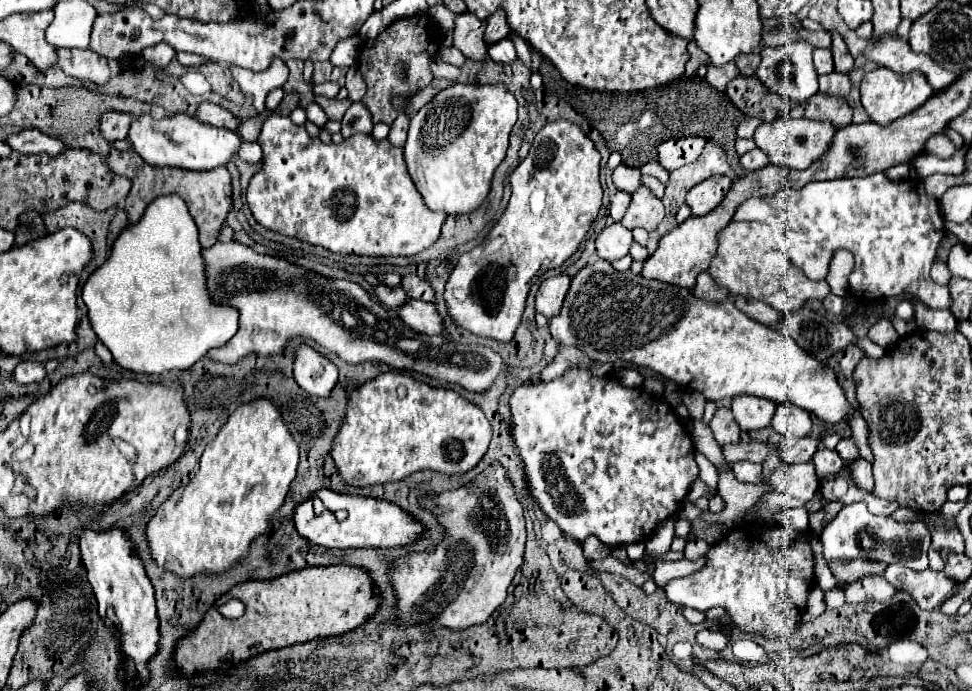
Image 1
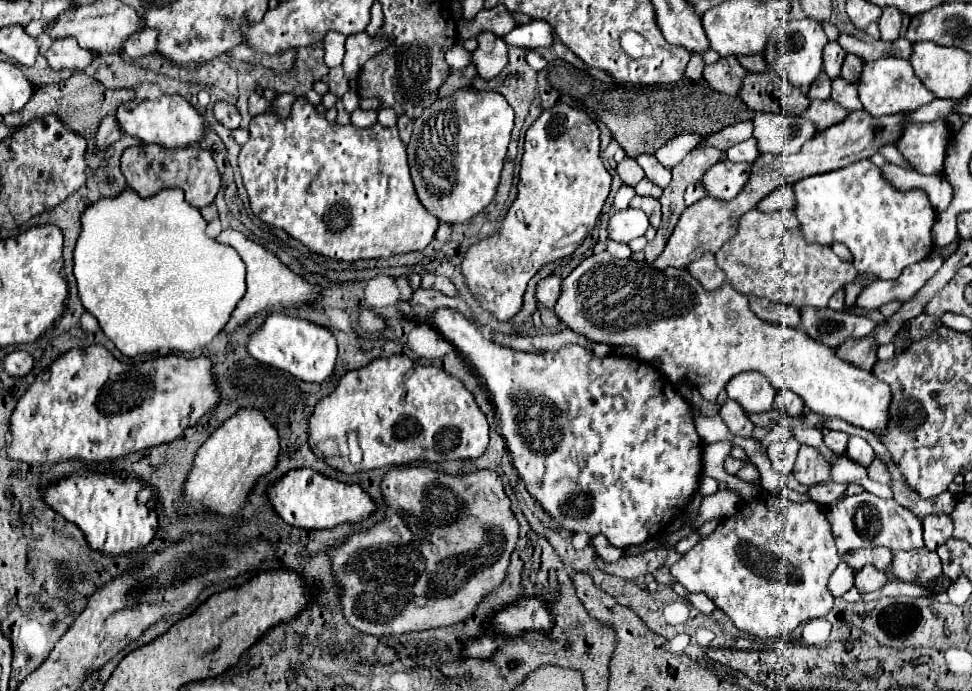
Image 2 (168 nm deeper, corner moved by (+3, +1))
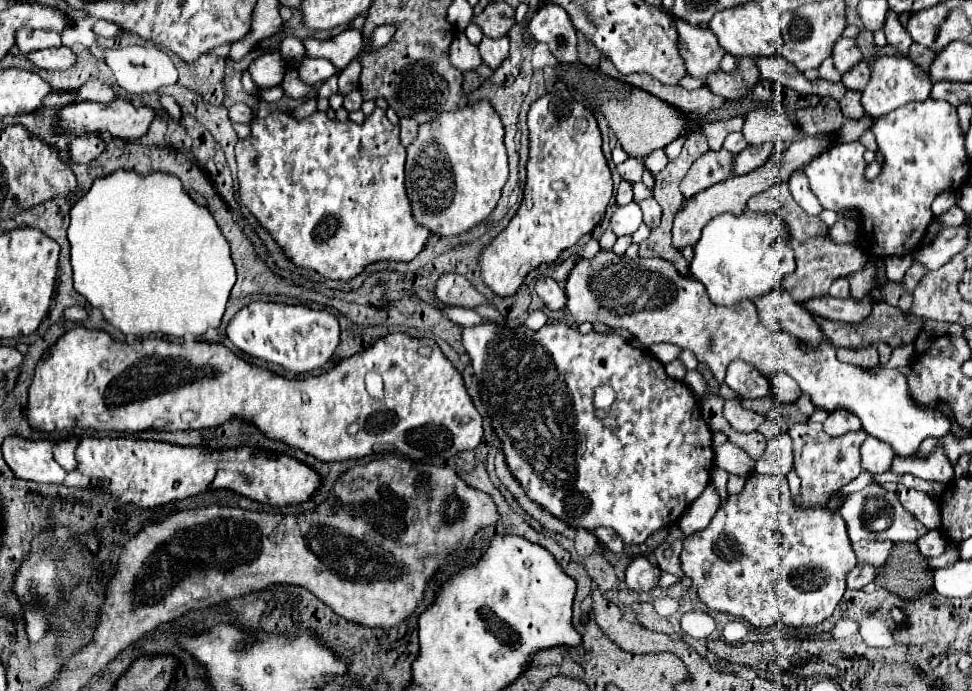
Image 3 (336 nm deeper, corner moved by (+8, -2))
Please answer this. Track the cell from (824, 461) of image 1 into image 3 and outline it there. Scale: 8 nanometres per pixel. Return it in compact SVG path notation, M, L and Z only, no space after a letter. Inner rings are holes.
M833 412L829 414L829 418L823 422L823 430L829 436L843 436L847 432L859 432L859 420L855 420L855 416L847 414L847 412Z

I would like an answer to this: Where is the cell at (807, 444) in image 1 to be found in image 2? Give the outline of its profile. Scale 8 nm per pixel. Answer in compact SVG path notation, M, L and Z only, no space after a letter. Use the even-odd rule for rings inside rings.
M784 439L784 441L774 441L768 447L768 457L772 461L772 469L778 475L790 475L794 469L794 461L798 455L800 443L796 439Z

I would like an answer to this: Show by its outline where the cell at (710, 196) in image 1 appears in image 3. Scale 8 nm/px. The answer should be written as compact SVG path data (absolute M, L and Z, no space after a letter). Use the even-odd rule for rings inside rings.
M763 144L759 148L755 146L747 146L743 152L739 152L735 158L733 158L733 172L731 176L745 176L749 172L753 172L755 168L759 168L771 154L775 154L779 148L783 148L785 144Z

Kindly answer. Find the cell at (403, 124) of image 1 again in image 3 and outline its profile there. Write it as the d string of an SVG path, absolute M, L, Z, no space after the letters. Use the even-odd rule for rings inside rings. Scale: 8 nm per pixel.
M401 118L399 126L401 126L401 144L403 144L403 146L409 146L411 140L415 138L415 132L417 132L417 126L419 126L419 124L417 124L415 120Z

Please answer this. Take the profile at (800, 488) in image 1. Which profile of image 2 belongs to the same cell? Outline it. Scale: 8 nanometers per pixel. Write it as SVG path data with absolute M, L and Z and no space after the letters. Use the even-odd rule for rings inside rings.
M802 445L796 459L794 475L802 485L808 485L808 487L818 485L830 479L830 463L812 445Z

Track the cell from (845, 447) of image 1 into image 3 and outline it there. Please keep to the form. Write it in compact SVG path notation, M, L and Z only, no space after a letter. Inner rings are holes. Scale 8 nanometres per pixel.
M867 436L861 444L861 468L871 474L887 472L893 458L893 448L889 444L883 444L881 440L875 440L873 436Z

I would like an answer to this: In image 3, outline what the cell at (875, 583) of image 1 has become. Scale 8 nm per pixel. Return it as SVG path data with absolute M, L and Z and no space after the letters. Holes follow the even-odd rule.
M859 564L855 570L849 572L849 576L847 576L847 588L849 590L861 590L863 586L867 586L869 582L875 580L875 574L877 574L877 570L873 566Z

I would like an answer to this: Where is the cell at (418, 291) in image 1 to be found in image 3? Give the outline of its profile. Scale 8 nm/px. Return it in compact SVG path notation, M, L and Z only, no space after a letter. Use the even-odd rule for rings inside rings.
M459 274L439 276L435 284L435 296L447 306L463 306L463 308L475 308L487 302L487 298L479 294L465 276L459 276Z

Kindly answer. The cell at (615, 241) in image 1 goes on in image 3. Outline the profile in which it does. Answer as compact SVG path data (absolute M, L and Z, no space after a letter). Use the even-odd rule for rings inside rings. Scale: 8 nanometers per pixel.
M635 202L627 204L627 206L617 206L613 216L611 216L611 230L617 236L625 236L625 234L633 234L639 226L641 226L641 210L637 208Z

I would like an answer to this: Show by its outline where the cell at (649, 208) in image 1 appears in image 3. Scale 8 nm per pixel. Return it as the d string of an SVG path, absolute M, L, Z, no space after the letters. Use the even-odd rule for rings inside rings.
M647 198L647 200L639 202L639 208L643 212L643 222L651 230L655 230L659 226L659 220L661 220L661 208L659 208L659 204L653 198Z

